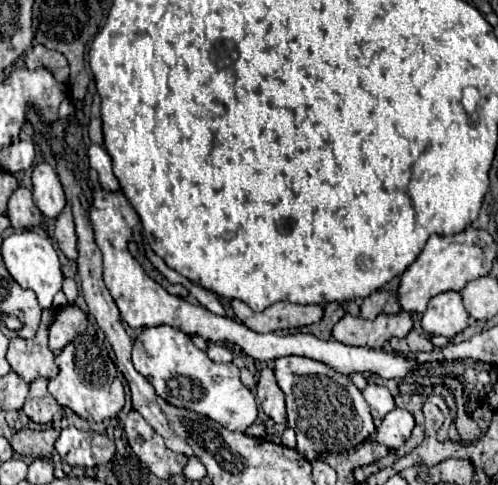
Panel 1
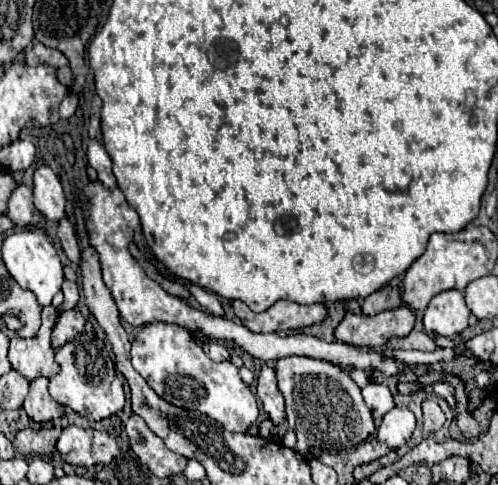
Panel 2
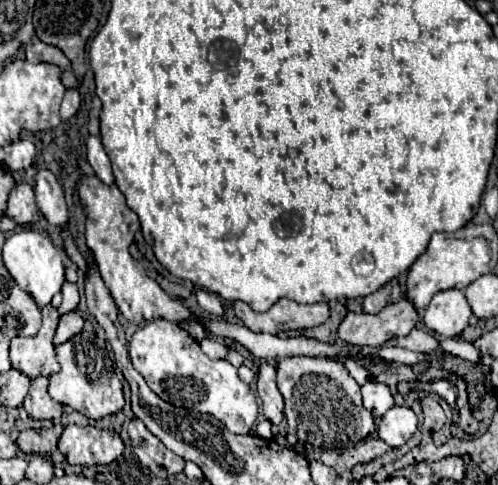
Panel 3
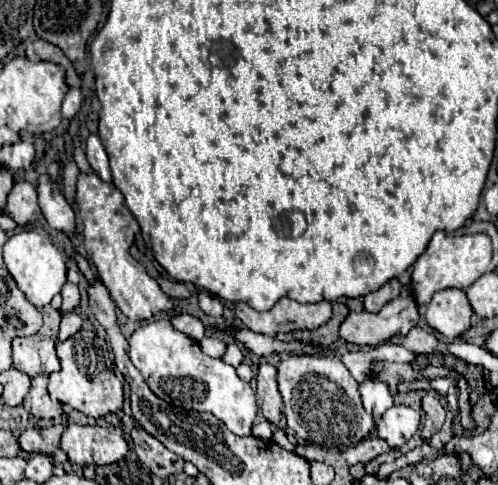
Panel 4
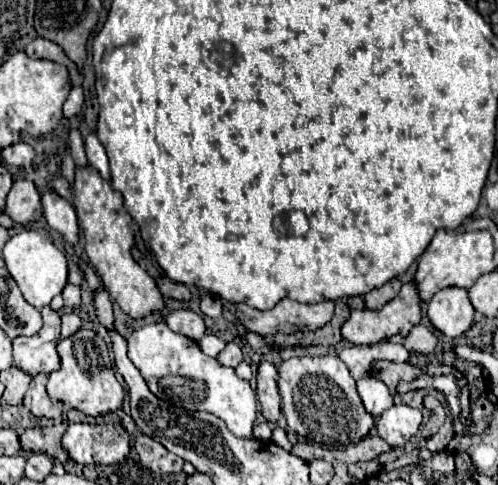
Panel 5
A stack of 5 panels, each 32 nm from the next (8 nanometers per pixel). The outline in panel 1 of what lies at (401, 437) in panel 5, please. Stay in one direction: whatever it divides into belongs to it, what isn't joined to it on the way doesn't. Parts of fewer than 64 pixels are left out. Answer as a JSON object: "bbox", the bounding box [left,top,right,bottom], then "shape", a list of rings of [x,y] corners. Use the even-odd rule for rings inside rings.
{"bbox":[376,408,414,450],"shape":[[[394,408],[384,416],[382,424],[376,430],[376,440],[388,448],[398,450],[410,438],[414,428],[414,416],[408,410]]]}

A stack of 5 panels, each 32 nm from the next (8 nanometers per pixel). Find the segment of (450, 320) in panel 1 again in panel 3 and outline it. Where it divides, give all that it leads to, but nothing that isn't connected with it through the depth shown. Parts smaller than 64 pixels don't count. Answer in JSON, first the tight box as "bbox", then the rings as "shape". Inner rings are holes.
{"bbox":[424,290,472,338],"shape":[[[442,290],[434,294],[432,302],[428,304],[424,314],[424,324],[426,328],[438,332],[440,336],[456,338],[468,328],[470,316],[472,308],[468,306],[464,292]]]}

